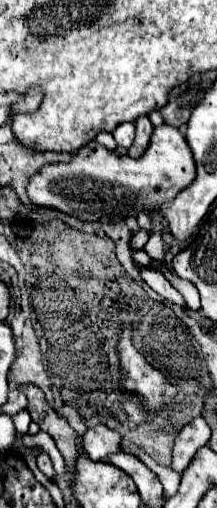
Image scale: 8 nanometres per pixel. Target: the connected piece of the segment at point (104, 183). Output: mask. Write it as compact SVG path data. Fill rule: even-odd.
M161 124L153 130L151 142L141 154L141 158L131 158L131 156L121 156L115 150L105 150L101 144L95 140L83 146L77 154L71 156L69 162L57 162L57 164L47 164L43 166L37 174L31 176L27 184L27 196L33 206L37 208L51 208L75 218L81 218L81 222L93 222L101 220L105 216L135 216L135 206L143 208L149 216L151 212L161 212L161 204L173 200L185 186L189 186L195 178L195 162L193 154L189 150L189 144L185 142L185 136L181 134L179 128L173 128L169 124Z

